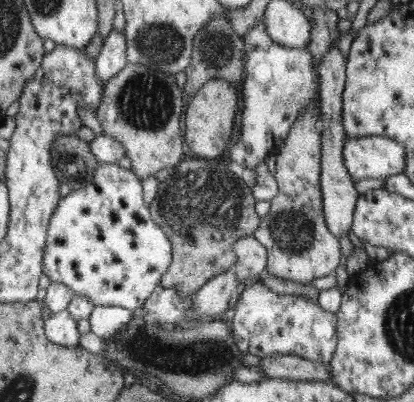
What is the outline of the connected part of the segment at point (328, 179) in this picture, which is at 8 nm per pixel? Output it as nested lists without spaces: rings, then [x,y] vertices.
[[[335,45],[328,49],[323,62],[319,66],[320,100],[322,122],[320,123],[324,141],[323,173],[321,186],[323,187],[324,212],[328,227],[336,237],[344,237],[353,229],[353,219],[359,199],[356,181],[350,176],[344,162],[343,150],[346,140],[346,128],[343,124],[343,91],[347,82],[347,58],[342,55]]]

